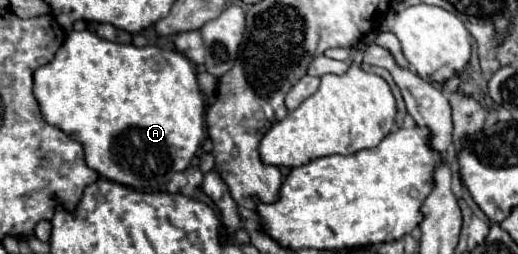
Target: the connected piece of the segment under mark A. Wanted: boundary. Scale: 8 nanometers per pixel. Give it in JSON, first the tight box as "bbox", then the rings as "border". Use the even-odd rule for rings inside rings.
{"bbox":[34,31,206,193],"border":[[[72,31],[56,57],[34,71],[34,97],[42,117],[84,147],[86,165],[102,177],[136,191],[160,193],[174,173],[184,171],[206,137],[204,99],[190,59],[160,47],[112,43],[92,31]]]}

